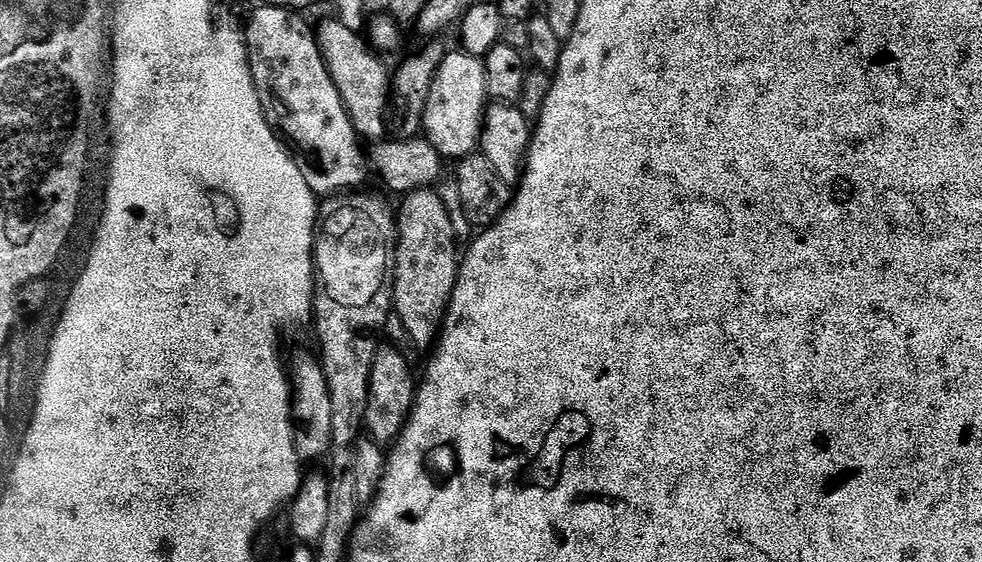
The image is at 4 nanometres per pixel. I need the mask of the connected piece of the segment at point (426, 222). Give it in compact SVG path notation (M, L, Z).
M435 187L419 188L403 197L404 205L398 208L398 239L396 242L396 286L392 299L394 316L400 319L408 336L420 348L431 349L437 343L444 326L448 304L454 294L456 279L460 273L461 253L456 253L456 228L452 225L452 216L444 205L442 197Z

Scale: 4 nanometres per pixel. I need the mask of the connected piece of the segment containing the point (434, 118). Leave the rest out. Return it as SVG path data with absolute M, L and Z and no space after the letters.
M463 50L449 51L430 86L424 107L423 135L442 157L459 162L477 151L480 129L484 126L484 114L489 104L485 61Z

